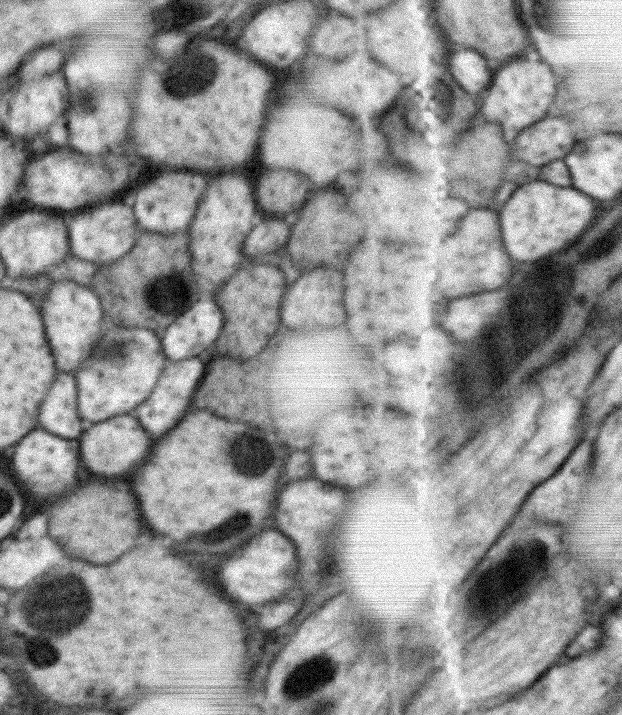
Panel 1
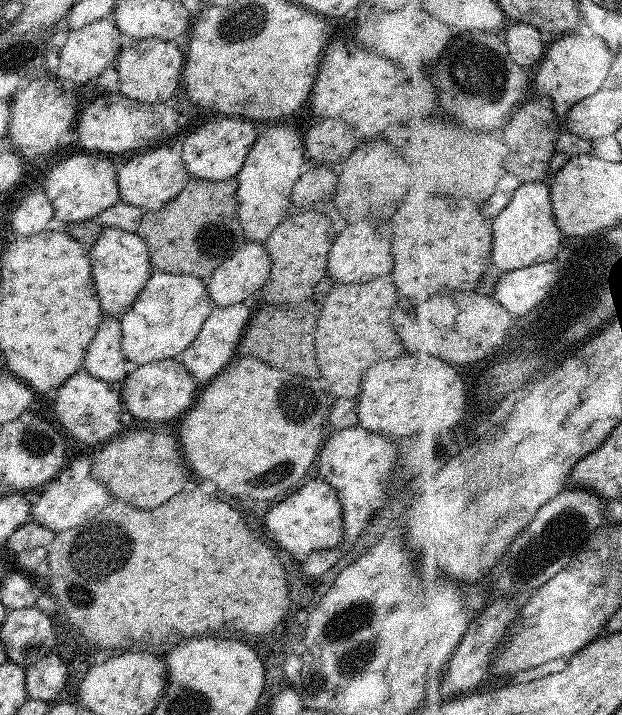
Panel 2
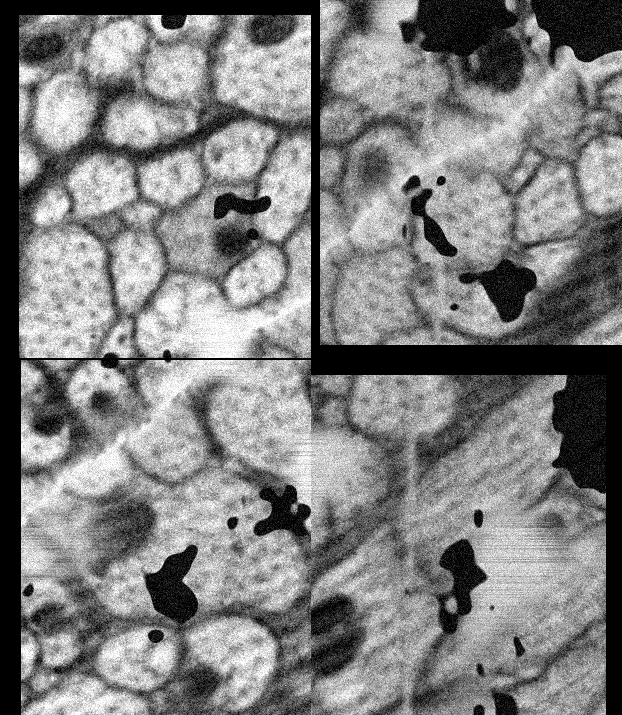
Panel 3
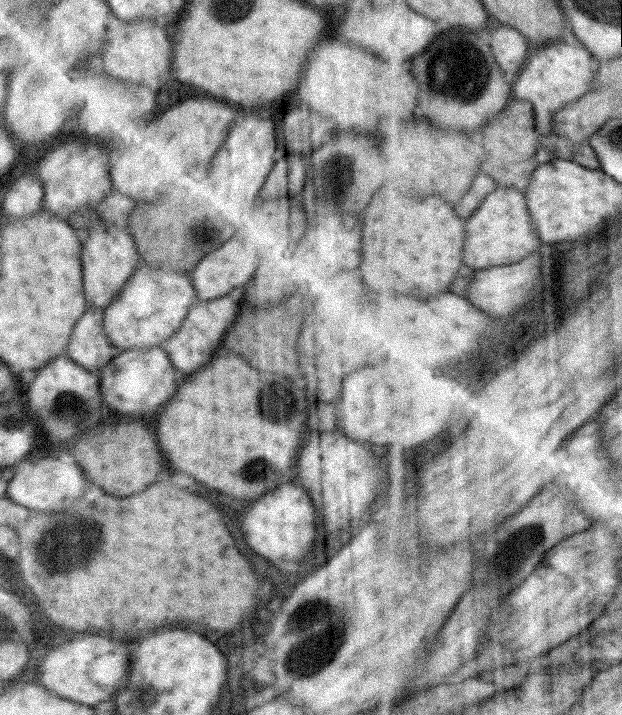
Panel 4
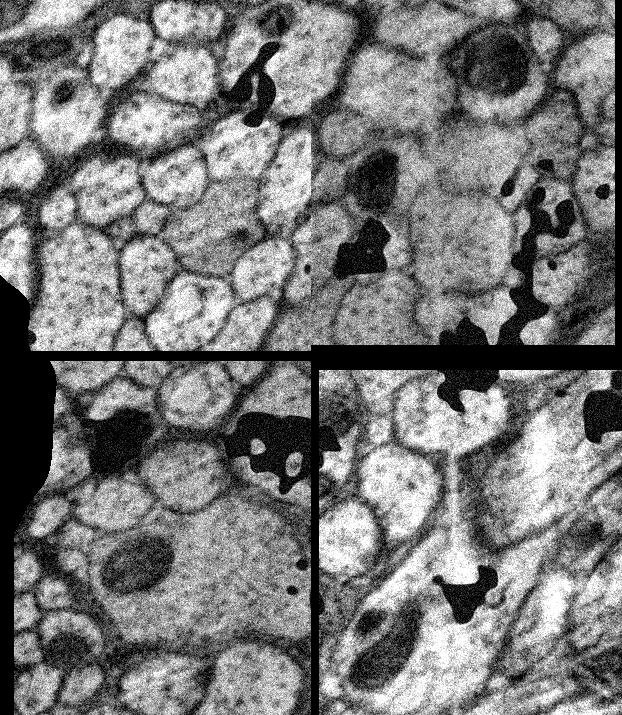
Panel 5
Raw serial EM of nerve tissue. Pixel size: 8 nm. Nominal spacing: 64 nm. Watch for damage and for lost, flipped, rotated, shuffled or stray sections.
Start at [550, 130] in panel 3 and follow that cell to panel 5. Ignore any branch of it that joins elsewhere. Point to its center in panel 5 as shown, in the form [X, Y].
[558, 133]

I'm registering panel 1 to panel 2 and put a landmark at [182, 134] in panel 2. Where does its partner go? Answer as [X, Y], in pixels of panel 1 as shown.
[134, 190]

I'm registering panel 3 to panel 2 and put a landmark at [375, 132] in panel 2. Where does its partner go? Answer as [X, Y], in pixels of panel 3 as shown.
[386, 111]

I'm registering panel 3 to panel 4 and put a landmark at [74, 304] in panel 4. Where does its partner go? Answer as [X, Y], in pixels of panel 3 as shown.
[105, 316]

